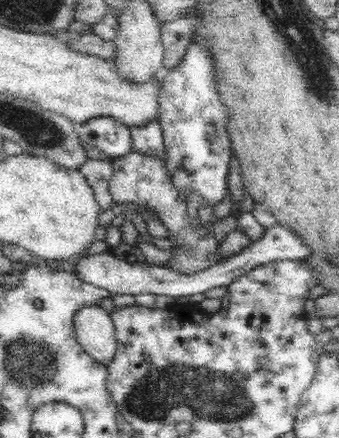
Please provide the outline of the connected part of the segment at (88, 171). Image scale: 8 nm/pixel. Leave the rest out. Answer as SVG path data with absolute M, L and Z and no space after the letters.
M88 158L84 160L78 170L94 189L94 194L102 211L108 210L115 202L109 191L109 182L113 176L113 158Z

